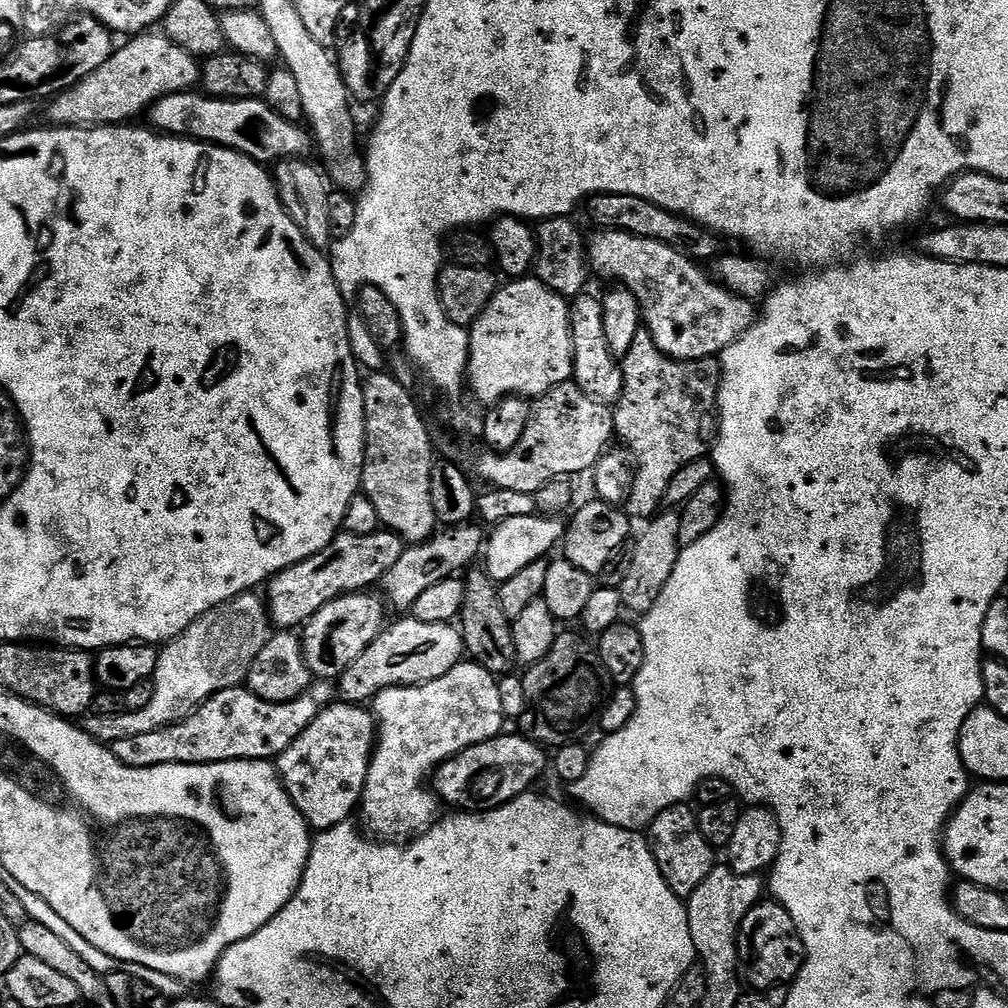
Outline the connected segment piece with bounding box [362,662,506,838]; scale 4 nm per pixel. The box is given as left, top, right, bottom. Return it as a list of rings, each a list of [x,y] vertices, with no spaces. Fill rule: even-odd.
[[[475,662],[456,664],[449,672],[442,674],[442,678],[434,678],[425,684],[407,684],[382,690],[371,701],[370,708],[375,715],[378,731],[372,760],[368,764],[362,812],[364,808],[367,831],[376,838],[412,838],[425,828],[431,828],[442,809],[435,791],[426,787],[434,770],[462,750],[501,735],[506,725],[497,677]]]

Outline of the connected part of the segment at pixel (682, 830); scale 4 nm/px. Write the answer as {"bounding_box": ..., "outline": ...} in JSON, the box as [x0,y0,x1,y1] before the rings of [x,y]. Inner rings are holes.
{"bounding_box":[646,803,718,898],"outline":[[[683,803],[662,810],[662,814],[658,814],[646,829],[646,839],[652,845],[652,853],[658,862],[658,870],[662,870],[662,878],[666,878],[668,885],[681,898],[691,896],[694,889],[702,886],[702,882],[706,882],[718,864],[717,853],[710,842],[702,838],[702,830],[698,830],[696,812],[688,807],[687,803]]]}

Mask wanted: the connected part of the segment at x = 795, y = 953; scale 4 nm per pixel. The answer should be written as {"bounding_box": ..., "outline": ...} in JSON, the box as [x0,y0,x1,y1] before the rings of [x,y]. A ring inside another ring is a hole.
{"bounding_box":[736,898,804,989],"outline":[[[771,898],[761,899],[742,918],[742,926],[736,935],[738,950],[738,975],[749,989],[769,988],[775,984],[787,985],[795,980],[804,964],[804,943],[794,926],[794,918],[781,904]]]}

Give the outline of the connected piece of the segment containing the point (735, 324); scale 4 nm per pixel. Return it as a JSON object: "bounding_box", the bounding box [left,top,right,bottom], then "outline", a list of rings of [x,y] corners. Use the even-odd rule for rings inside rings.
{"bounding_box":[588,230,758,360],"outline":[[[596,230],[588,240],[588,267],[602,279],[619,282],[631,290],[640,303],[643,327],[654,338],[658,350],[662,350],[667,356],[673,356],[675,360],[707,360],[719,357],[721,352],[725,352],[734,341],[740,339],[758,316],[753,301],[722,287],[719,280],[700,269],[703,267],[697,261],[683,256],[678,248],[671,248],[662,242],[615,230]]]}

